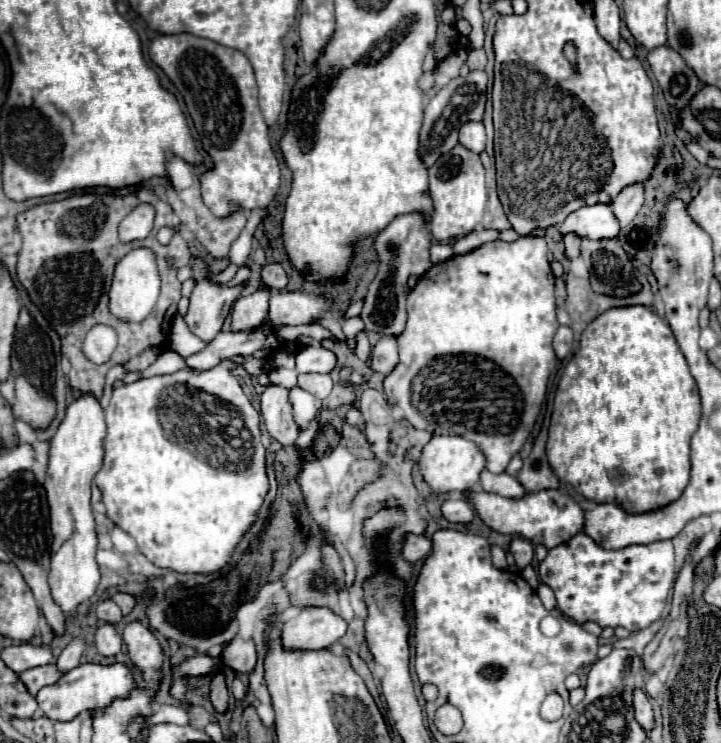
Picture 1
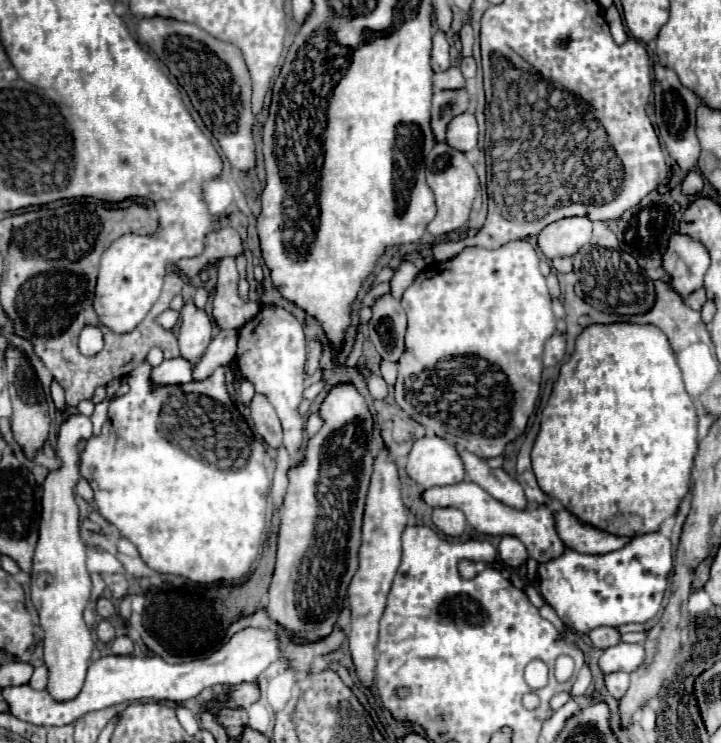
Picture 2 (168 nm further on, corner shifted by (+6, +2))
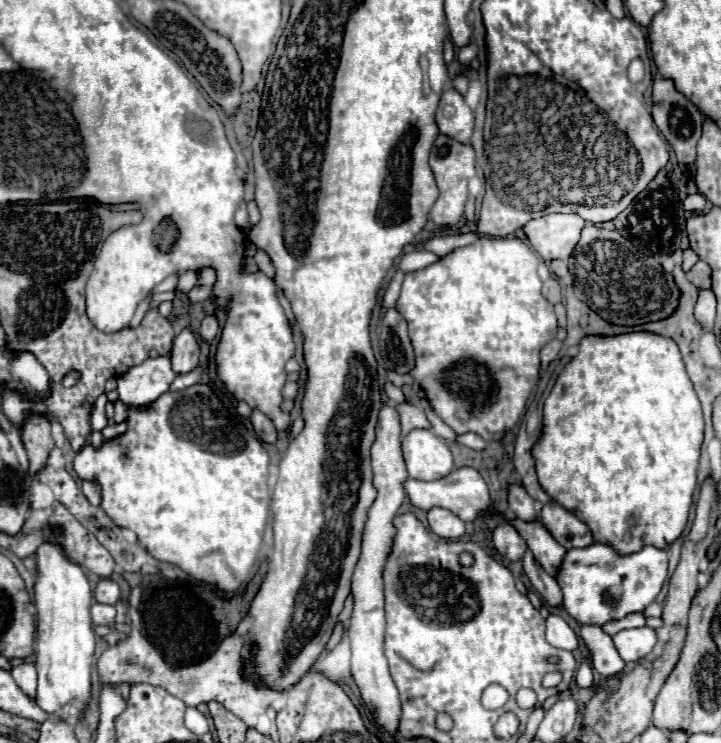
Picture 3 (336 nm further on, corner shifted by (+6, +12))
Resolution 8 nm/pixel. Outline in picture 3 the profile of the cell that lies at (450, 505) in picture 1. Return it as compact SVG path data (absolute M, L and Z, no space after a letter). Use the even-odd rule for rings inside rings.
M432 508L428 512L430 530L444 540L458 540L464 534L464 522L444 508Z

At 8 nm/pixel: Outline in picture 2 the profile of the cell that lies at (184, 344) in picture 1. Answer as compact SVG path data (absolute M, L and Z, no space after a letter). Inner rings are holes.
M166 310L164 314L160 314L158 322L160 322L160 326L162 326L162 328L172 330L172 328L178 324L178 312L176 312L176 310Z

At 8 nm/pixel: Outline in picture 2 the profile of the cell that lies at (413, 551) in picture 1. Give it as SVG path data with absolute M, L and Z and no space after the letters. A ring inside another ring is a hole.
M380 450L374 462L374 474L370 482L370 490L366 496L364 524L362 524L362 546L360 546L360 564L348 588L348 600L352 610L352 628L350 628L350 652L354 658L356 674L366 686L374 686L374 670L376 670L376 640L378 640L378 622L386 608L386 596L390 592L394 574L400 566L402 556L402 532L406 526L404 520L404 504L400 496L400 480L398 470L388 450Z

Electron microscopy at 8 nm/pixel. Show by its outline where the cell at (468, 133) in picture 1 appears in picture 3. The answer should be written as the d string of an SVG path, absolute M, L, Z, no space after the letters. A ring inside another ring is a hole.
M444 90L438 112L436 112L436 124L442 134L468 144L472 130L474 130L474 114L472 108L464 102L464 98L454 90Z

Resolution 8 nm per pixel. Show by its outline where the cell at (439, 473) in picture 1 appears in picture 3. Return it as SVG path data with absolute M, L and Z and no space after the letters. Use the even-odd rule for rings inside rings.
M412 430L402 438L402 456L408 476L416 480L438 480L452 472L454 460L442 438L432 430Z

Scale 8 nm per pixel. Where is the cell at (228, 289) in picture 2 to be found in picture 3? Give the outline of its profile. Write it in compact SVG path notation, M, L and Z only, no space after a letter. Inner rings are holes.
M208 316L202 320L202 326L200 326L200 340L202 342L212 342L214 336L218 332L218 322L214 316Z

